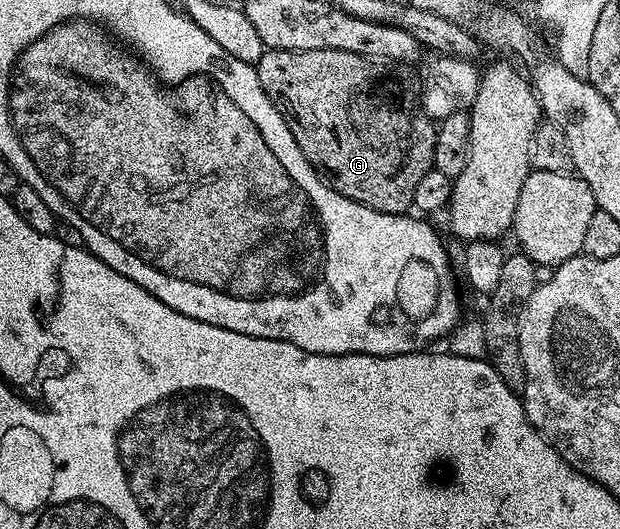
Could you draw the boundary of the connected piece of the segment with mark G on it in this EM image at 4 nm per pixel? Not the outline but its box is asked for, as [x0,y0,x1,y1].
[257,49,435,214]

